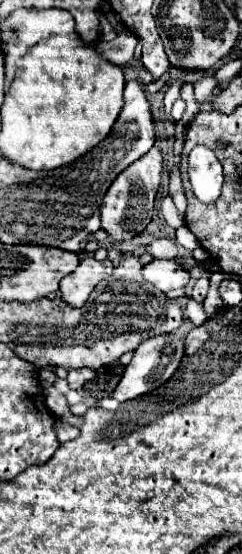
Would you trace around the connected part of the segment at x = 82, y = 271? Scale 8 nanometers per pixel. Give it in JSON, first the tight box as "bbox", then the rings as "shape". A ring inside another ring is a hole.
{"bbox":[61,257,113,307],"shape":[[[85,257],[79,261],[77,269],[63,277],[61,281],[61,299],[73,307],[81,307],[87,303],[95,285],[103,279],[109,279],[113,273],[113,263],[109,259],[97,261],[95,257]]]}

